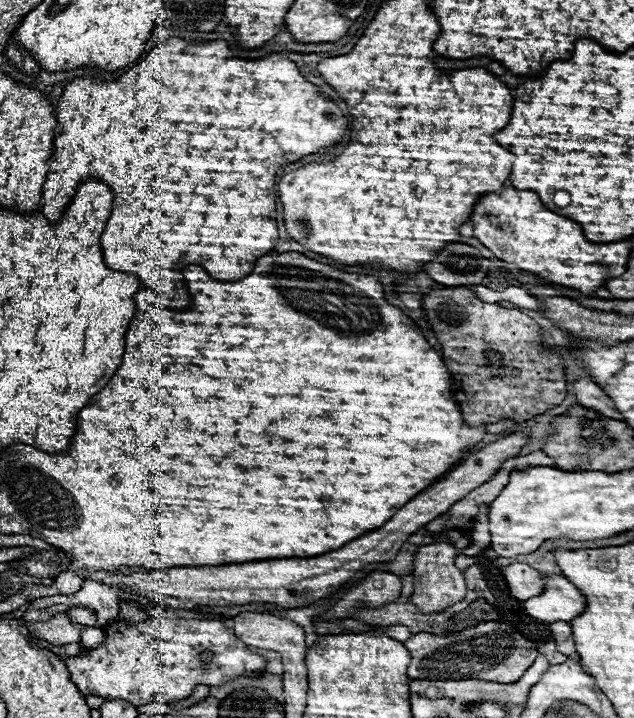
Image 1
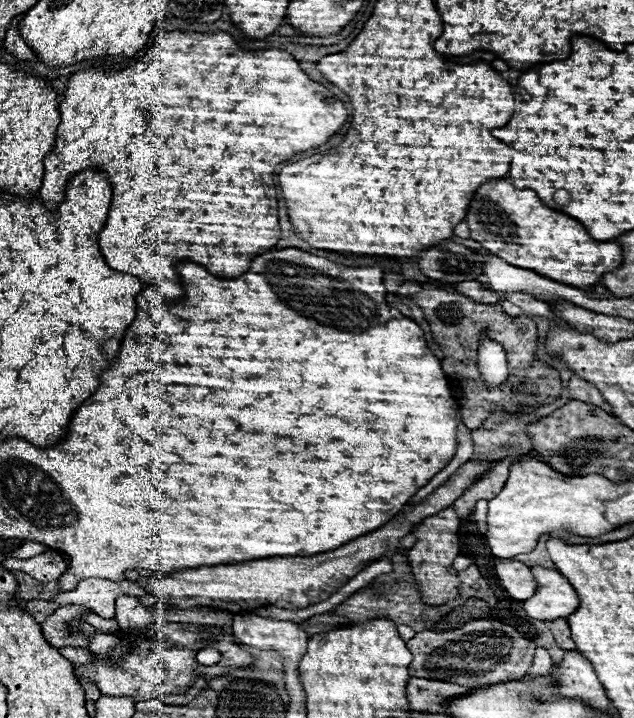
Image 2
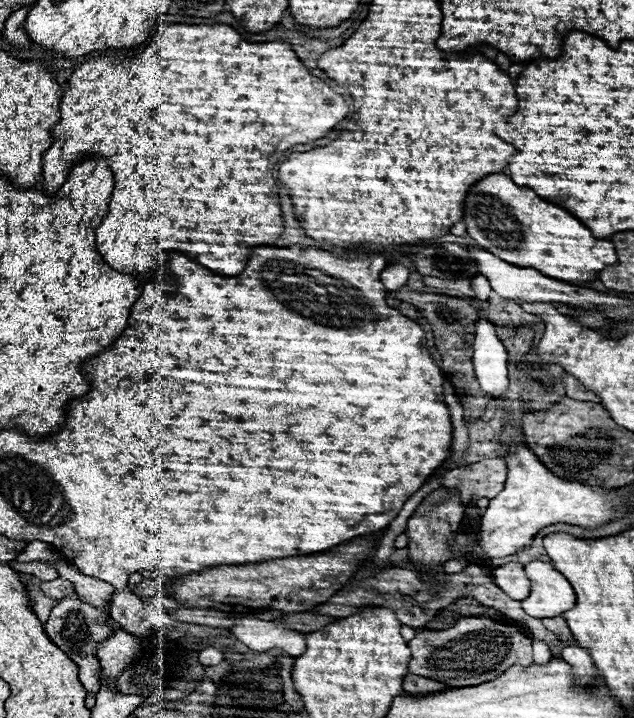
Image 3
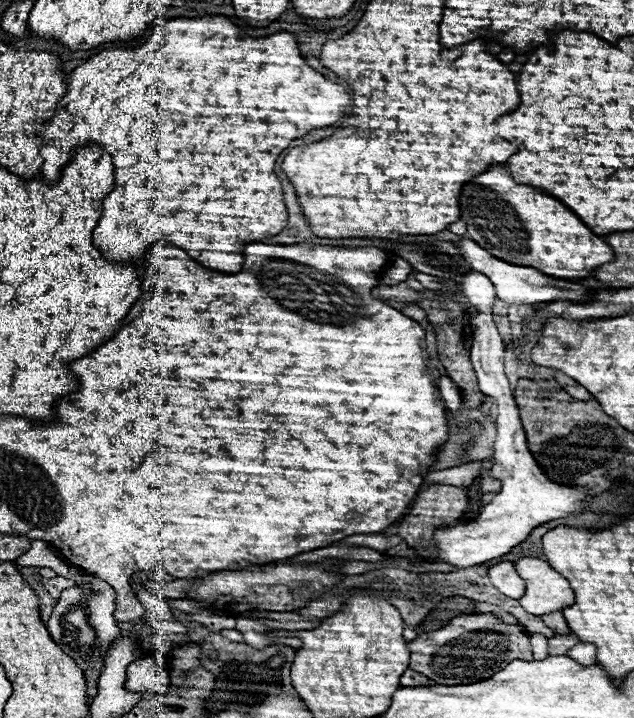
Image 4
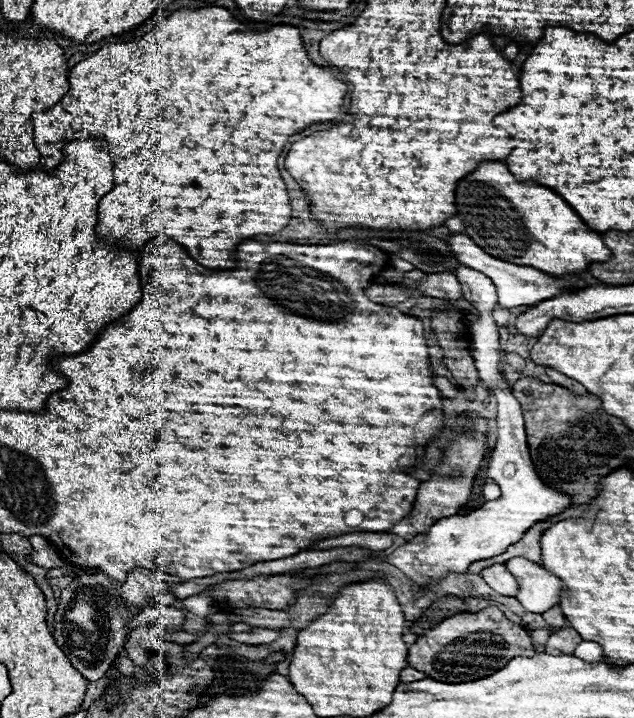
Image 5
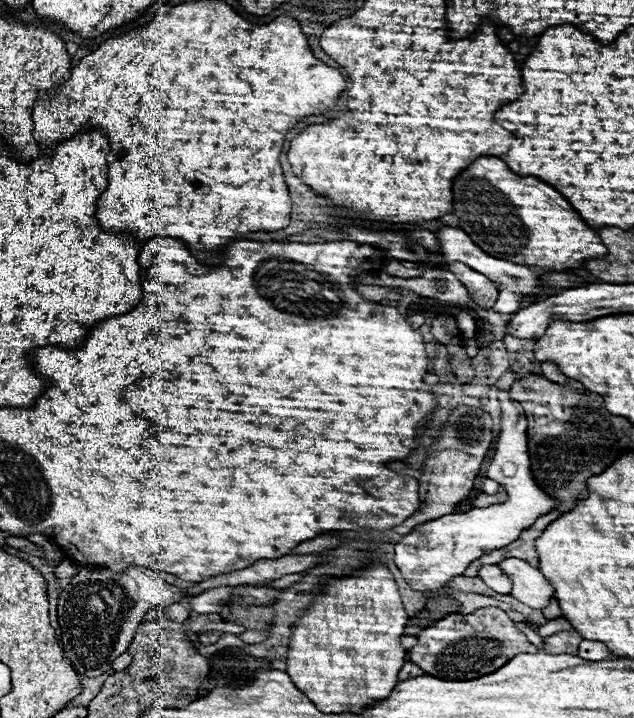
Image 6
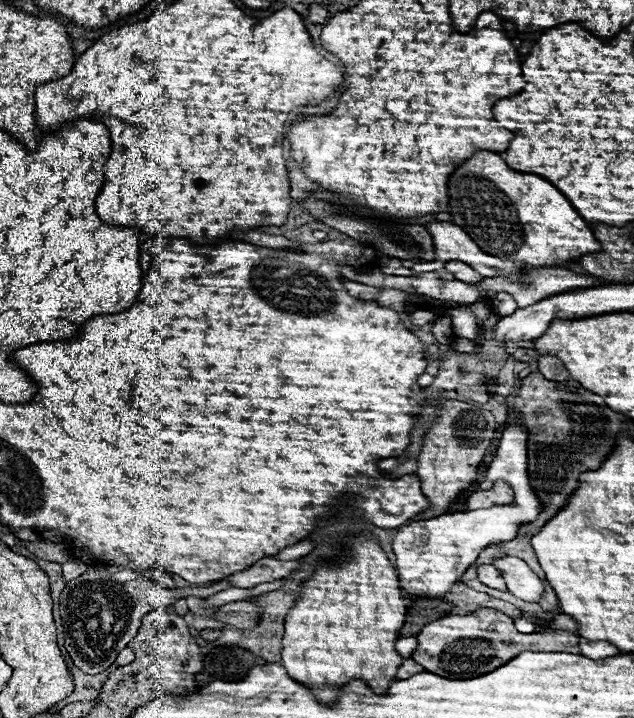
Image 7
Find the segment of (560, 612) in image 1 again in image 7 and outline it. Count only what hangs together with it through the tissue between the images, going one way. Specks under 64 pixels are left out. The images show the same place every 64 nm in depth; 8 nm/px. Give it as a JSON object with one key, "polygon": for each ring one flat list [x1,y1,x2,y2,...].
{"polygon":[[504,556,492,562,504,576,508,592,524,602,540,602,544,594,544,582,524,564,524,560,514,556]]}

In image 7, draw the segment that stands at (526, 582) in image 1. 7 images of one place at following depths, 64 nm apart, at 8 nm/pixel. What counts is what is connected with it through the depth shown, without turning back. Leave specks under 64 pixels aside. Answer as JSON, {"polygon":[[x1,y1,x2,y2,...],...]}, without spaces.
{"polygon":[[482,564,482,566,478,566,478,580,482,584,494,588,494,590,502,590,502,592,508,590,506,582,504,582,504,578,500,574,500,570,494,564]]}

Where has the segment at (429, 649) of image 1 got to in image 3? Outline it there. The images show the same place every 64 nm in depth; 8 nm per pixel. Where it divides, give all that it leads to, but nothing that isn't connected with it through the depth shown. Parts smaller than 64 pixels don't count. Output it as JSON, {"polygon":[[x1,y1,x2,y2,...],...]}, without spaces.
{"polygon":[[478,616,460,618,456,626,442,632,422,630,416,634,416,638,408,642,408,646,412,650,412,660,408,666,412,674,448,684,452,688,466,688,466,686,494,680,514,664,520,666,533,664,530,638,526,638,514,626,506,626,496,620,478,618]]}

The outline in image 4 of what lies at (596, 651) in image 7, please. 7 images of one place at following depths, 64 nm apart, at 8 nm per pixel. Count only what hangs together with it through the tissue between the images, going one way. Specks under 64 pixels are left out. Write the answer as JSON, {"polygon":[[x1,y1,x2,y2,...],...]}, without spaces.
{"polygon":[[580,642,580,644,576,644,576,646,572,646,572,648,568,650,568,656,570,656,572,660,576,660,578,664,592,666,592,664,596,664,596,646]]}

